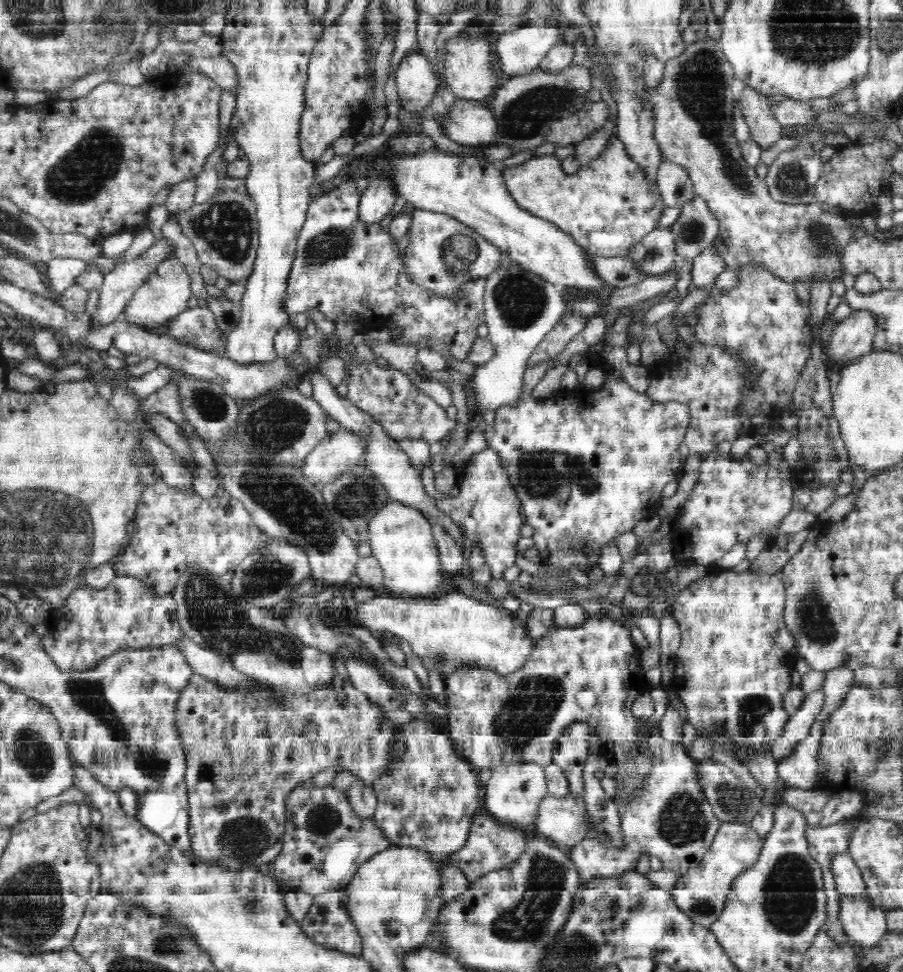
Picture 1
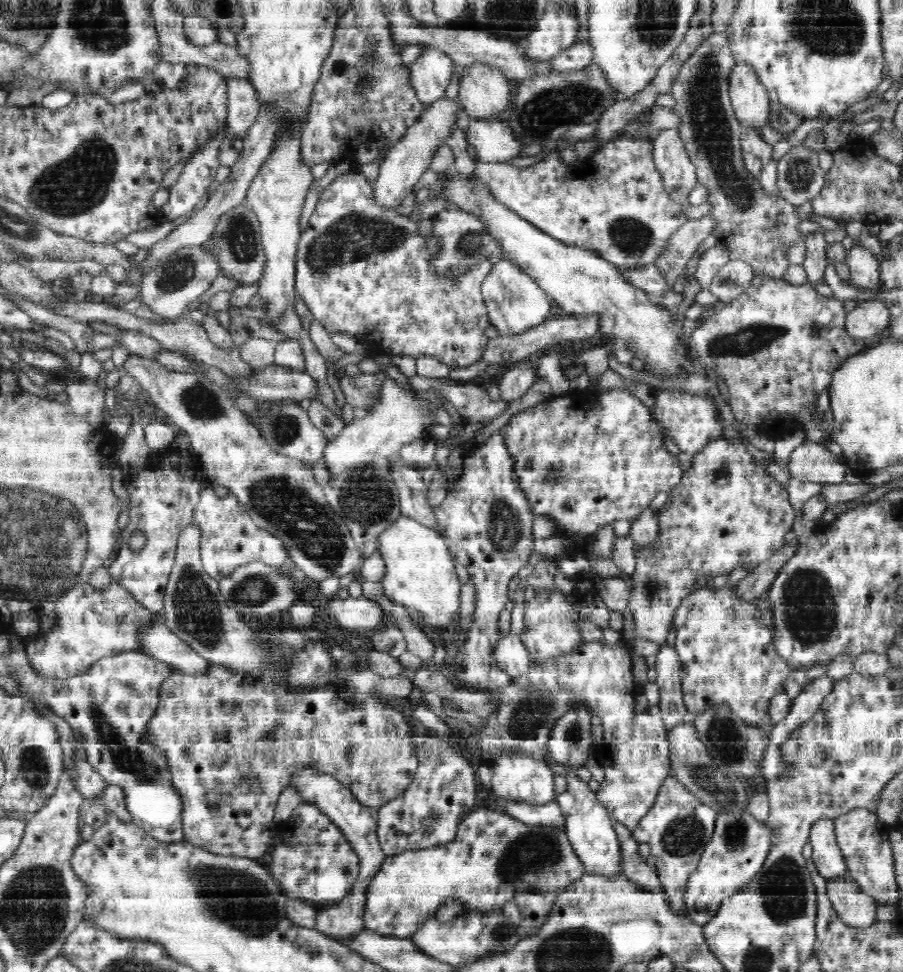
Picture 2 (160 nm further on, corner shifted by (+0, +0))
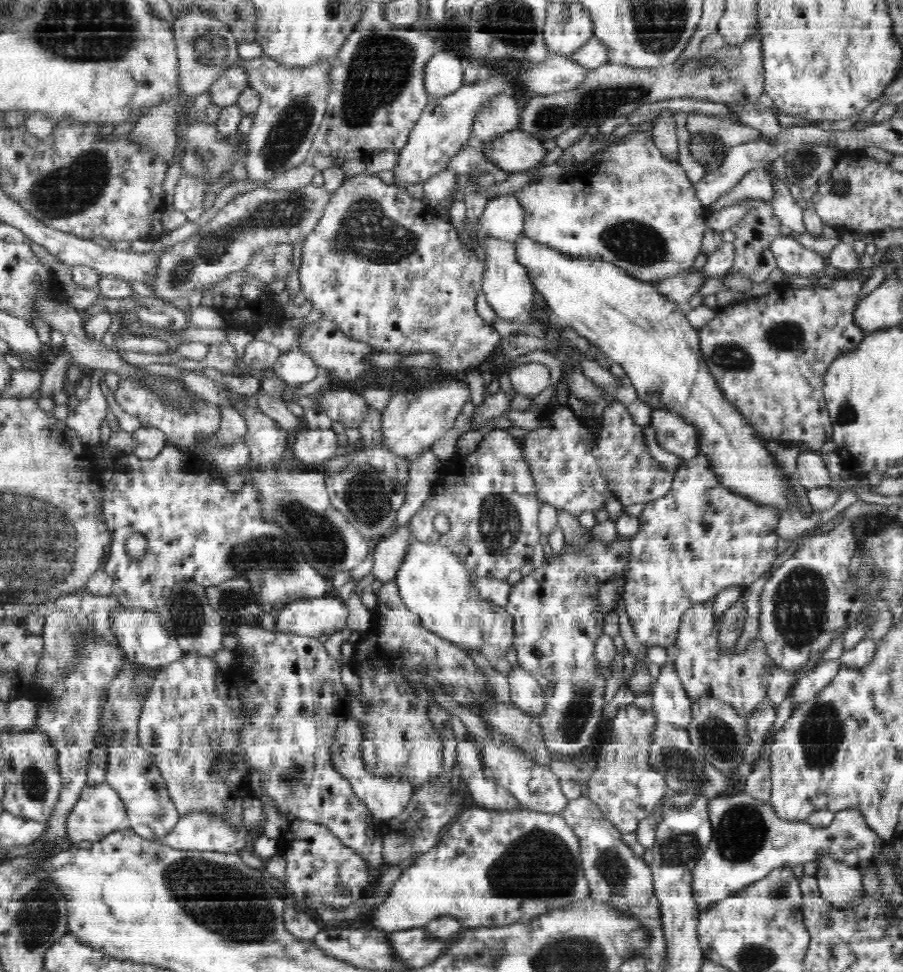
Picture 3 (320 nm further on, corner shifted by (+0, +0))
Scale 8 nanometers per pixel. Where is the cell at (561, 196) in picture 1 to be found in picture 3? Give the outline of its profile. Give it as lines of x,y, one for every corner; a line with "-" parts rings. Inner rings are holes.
632,132
612,143
604,151
600,168
594,176
588,174
570,180
542,178
512,195
516,195
517,202
524,209
524,233
532,240
570,256
591,257
592,260
614,264
638,280
649,283
689,271
700,254
702,239
710,232
706,227
709,213
696,197
694,185
684,175
679,163
662,155
651,132

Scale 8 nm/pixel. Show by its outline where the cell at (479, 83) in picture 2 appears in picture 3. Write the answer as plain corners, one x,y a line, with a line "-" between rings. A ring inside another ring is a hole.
512,96
494,97
473,121
473,143
488,144
504,133
519,130
519,123
518,102

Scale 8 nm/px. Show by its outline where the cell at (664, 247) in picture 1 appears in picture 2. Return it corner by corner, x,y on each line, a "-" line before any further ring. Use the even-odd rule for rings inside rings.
712,215
705,216
698,220
688,220
668,242
658,262
654,262
662,271
664,280
668,285
674,284
681,272
686,271
687,264
702,244
702,240
715,233
717,221

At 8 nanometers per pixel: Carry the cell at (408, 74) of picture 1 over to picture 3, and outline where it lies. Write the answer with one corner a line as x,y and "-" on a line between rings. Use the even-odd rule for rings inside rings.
448,52
434,54
424,68
425,88
430,99
449,96
464,85
462,58

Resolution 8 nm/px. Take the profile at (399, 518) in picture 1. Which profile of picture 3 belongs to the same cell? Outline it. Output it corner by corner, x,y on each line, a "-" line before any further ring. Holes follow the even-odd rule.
412,537
411,545
394,582
404,605
423,621
424,629
452,642
464,651
476,650
494,666
498,658
506,658
515,636
514,618
494,602
480,598
472,576
452,554
450,547
423,543

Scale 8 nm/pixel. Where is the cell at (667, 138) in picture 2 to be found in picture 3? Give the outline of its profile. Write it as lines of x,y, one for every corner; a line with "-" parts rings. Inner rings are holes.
662,110
656,118
656,122
654,122
651,136
662,155
678,163
678,136
676,135
675,113
672,110

